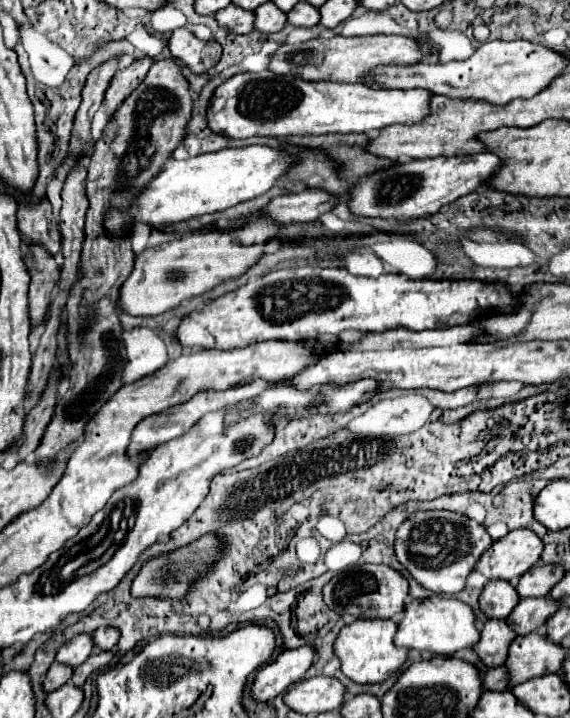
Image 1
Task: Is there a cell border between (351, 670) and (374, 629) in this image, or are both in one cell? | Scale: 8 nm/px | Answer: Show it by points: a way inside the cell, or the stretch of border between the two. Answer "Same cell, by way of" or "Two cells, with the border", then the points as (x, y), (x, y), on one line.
Same cell, by way of (360, 648)

